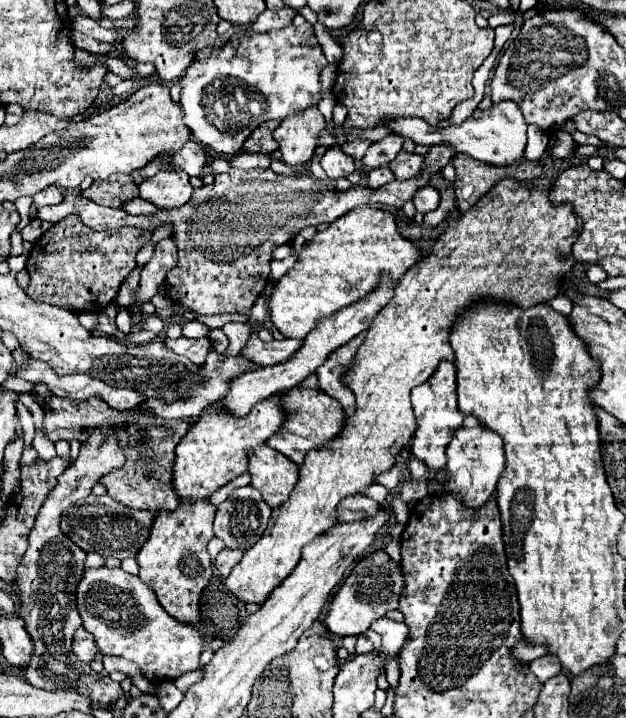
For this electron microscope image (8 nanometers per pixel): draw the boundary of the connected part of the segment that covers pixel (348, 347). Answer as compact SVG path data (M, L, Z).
M363 331L361 335L353 337L353 339L351 339L349 343L345 343L343 347L339 347L337 351L333 351L333 355L329 355L329 359L317 369L319 387L321 387L327 395L335 397L335 399L341 403L343 411L345 411L349 417L353 417L353 413L355 413L355 395L353 395L353 391L343 383L343 377L345 377L345 373L353 367L353 361L355 361L355 357L357 357L357 349L359 349L359 345L363 343L365 335L367 335L367 333Z

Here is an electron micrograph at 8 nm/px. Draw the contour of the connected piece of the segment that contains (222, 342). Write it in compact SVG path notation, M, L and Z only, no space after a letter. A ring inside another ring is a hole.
M214 329L208 335L211 340L212 347L217 353L224 353L229 345L229 339L221 329Z

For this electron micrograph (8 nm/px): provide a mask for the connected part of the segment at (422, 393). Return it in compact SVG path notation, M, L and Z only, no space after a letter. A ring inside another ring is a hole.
M441 361L433 377L429 377L423 385L411 391L411 403L417 419L417 431L413 437L413 455L423 461L431 471L445 469L445 449L453 437L453 431L461 427L463 415L457 409L457 369L449 361Z

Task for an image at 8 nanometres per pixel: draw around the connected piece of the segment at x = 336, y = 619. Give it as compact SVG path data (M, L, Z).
M385 549L373 551L359 559L351 569L345 583L335 593L329 611L325 615L325 625L331 633L347 637L365 633L373 621L385 617L387 611L399 607L399 595L405 587L405 577L401 571L401 563L393 561Z

